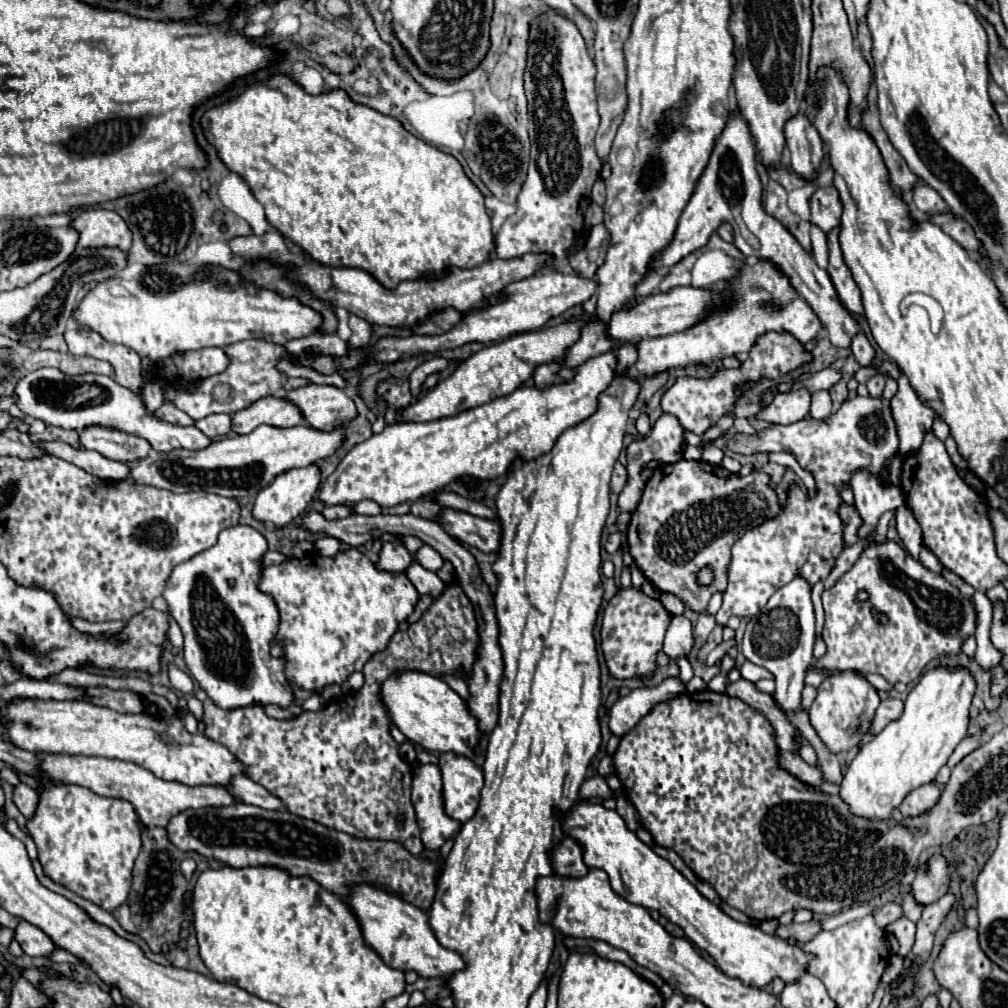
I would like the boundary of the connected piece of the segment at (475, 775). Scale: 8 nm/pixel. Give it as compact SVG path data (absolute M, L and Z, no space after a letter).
M443 753L439 757L443 777L443 805L445 813L459 823L469 821L479 805L479 791L483 787L483 771L467 757Z

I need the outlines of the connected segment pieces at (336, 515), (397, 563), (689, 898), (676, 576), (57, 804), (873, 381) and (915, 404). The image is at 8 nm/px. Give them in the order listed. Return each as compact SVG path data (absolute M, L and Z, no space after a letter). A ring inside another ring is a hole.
M331 505L331 509L323 509L323 517L327 517L329 521L333 521L333 519L343 519L343 517L347 517L347 515L351 515L353 511L351 511L351 507L347 507L347 505Z
M399 541L383 543L377 567L383 571L405 571L415 561L415 555Z
M579 801L569 817L563 823L565 835L575 837L583 847L585 865L591 869L603 869L609 875L611 887L635 905L659 911L671 923L679 925L685 931L685 937L693 941L699 949L705 949L719 969L729 977L739 977L745 985L765 987L775 977L781 977L785 983L799 979L807 971L811 955L803 953L799 945L789 945L785 939L763 933L759 927L735 921L715 903L705 899L693 883L689 883L678 868L656 850L647 847L637 839L633 831L627 829L625 821L617 811L609 811L603 805L591 805Z
M681 459L671 465L659 465L649 477L645 491L643 491L643 499L633 511L633 517L627 529L629 551L635 563L639 565L639 569L643 571L643 575L659 591L669 591L677 595L691 609L703 611L711 595L715 591L723 591L727 585L727 565L731 559L731 545L735 543L735 539L741 537L747 529L763 523L765 519L775 517L777 513L779 513L779 501L777 501L777 495L769 487L769 475L753 471L747 477L739 477L719 465ZM655 477L663 477L663 479L655 485ZM681 477L687 477L687 481L683 483ZM703 567L711 567L715 573L715 581L709 587L701 587L699 583L695 583L697 573Z
M57 785L43 791L35 817L27 821L45 875L57 885L113 913L127 901L135 857L143 845L143 823L135 807L119 797L99 797L81 785Z
M873 375L873 377L867 381L867 389L869 389L869 395L871 395L871 397L881 397L883 387L885 387L885 377L883 377L883 375Z
M903 373L897 377L897 383L899 391L891 399L891 413L897 423L899 455L907 457L907 453L917 453L919 445L923 445L923 433L931 429L935 413L919 401Z

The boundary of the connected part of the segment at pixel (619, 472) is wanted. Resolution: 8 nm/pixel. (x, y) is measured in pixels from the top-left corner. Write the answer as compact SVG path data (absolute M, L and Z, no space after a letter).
M617 461L617 463L615 463L615 469L613 469L613 477L611 477L611 489L623 489L625 481L627 481L627 471L625 471L625 467Z

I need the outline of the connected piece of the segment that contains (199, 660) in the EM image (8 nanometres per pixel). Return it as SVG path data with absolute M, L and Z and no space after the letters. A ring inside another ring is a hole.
M237 525L221 531L215 547L179 563L167 579L165 601L171 607L173 619L179 623L185 645L183 659L201 689L221 707L237 709L247 705L281 705L289 707L293 695L286 692L255 650L252 642L231 644L227 635L229 574L246 561L261 561L267 551L265 537L247 525Z

